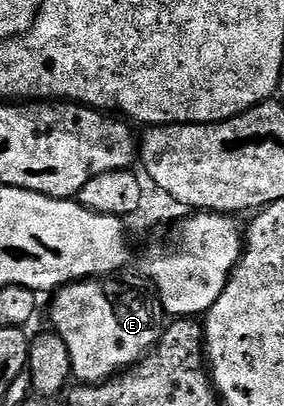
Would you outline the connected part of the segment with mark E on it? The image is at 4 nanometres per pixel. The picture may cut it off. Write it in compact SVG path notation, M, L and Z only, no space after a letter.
M98 278L79 280L57 289L54 305L50 308L53 331L68 346L73 379L79 385L95 383L94 352L102 352L102 380L111 380L119 372L134 367L160 342L164 331L162 301L149 300L142 292L126 284L110 284L105 288Z

